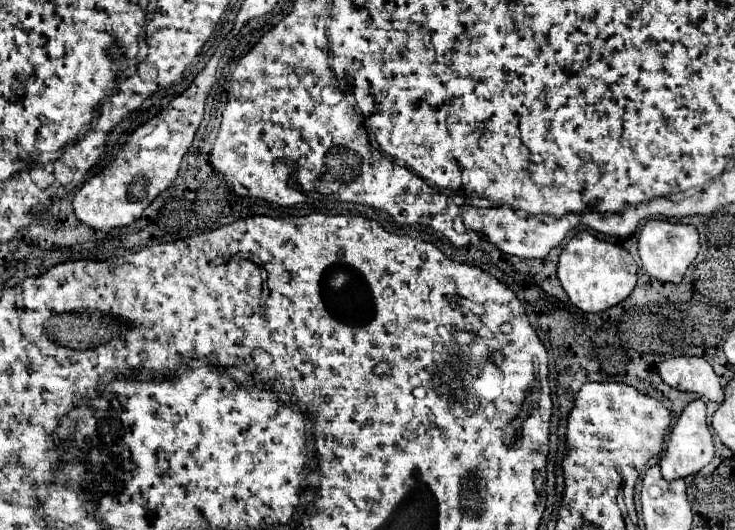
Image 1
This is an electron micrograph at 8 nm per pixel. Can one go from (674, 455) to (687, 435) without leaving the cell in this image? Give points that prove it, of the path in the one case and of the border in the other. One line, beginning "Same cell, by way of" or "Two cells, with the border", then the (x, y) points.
Same cell, by way of (681, 445)

